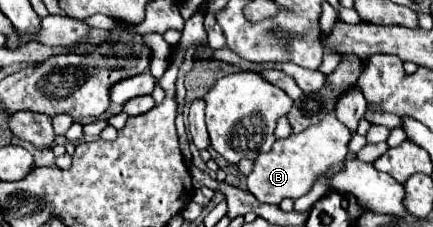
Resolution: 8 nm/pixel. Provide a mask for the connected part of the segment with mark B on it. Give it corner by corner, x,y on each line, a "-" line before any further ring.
335,112
327,114
319,124
309,126
301,134
291,134
285,140
277,140
271,148
271,152
257,156
253,172
247,176
249,192
259,200
267,204
279,204
285,198
297,200
305,196
319,174
323,174
331,164
345,160
347,144
351,140
349,128
343,128
341,122
337,122

